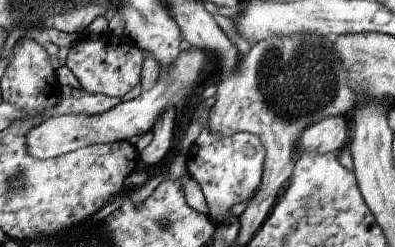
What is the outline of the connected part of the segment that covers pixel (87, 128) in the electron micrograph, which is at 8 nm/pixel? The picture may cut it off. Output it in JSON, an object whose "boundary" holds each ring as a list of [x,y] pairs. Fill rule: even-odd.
{"boundary":[[[191,48],[189,52],[181,52],[179,58],[174,64],[165,72],[163,75],[158,77],[158,83],[155,84],[151,90],[143,92],[137,98],[131,99],[126,102],[120,102],[117,106],[110,108],[103,112],[103,114],[86,115],[86,114],[70,114],[70,115],[59,115],[56,117],[49,117],[47,120],[33,126],[29,134],[26,136],[27,146],[30,151],[30,155],[40,159],[50,159],[61,155],[66,155],[71,151],[85,148],[89,145],[104,145],[113,144],[114,142],[128,141],[133,136],[141,136],[146,132],[151,131],[157,120],[169,110],[171,107],[179,108],[180,98],[185,95],[187,98],[190,94],[186,93],[189,88],[194,88],[197,77],[201,68],[205,64],[205,54],[199,49]]]}

